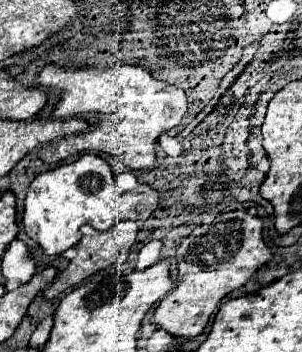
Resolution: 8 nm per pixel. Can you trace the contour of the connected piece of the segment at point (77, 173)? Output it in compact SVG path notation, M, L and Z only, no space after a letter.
M86 153L74 163L40 173L30 183L30 189L28 189L28 195L24 201L24 227L26 227L26 233L30 235L30 239L34 239L42 247L44 255L60 255L78 243L78 233L80 233L82 225L92 225L96 231L108 231L118 221L116 207L118 207L116 173L102 157Z

